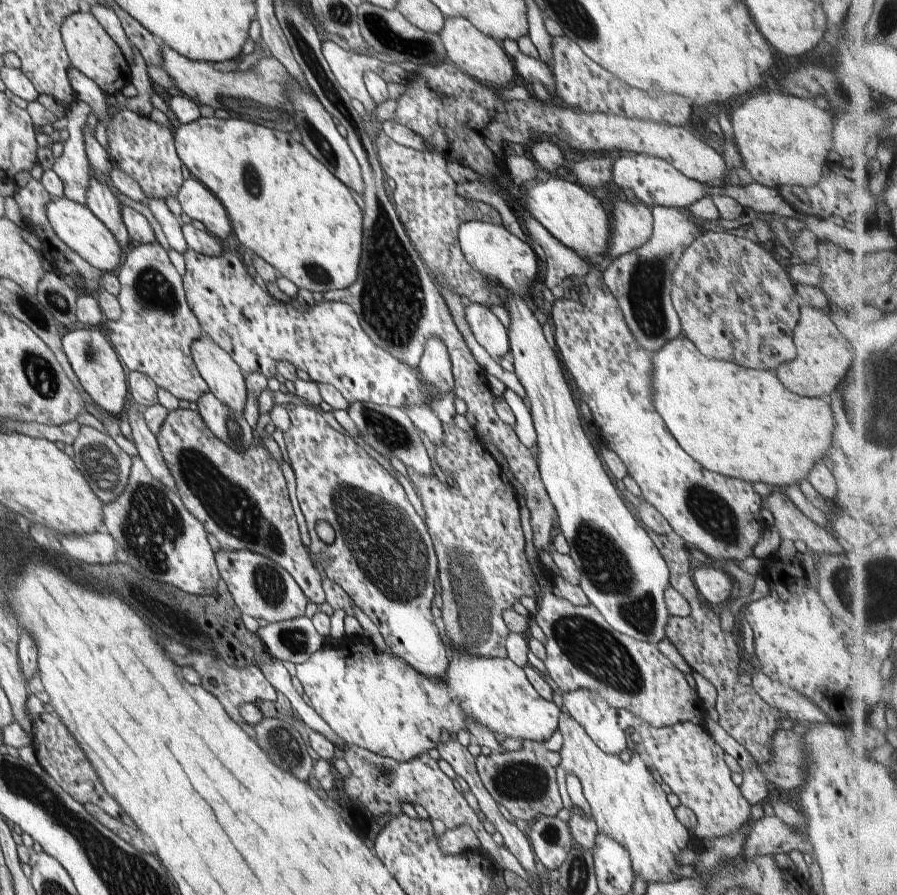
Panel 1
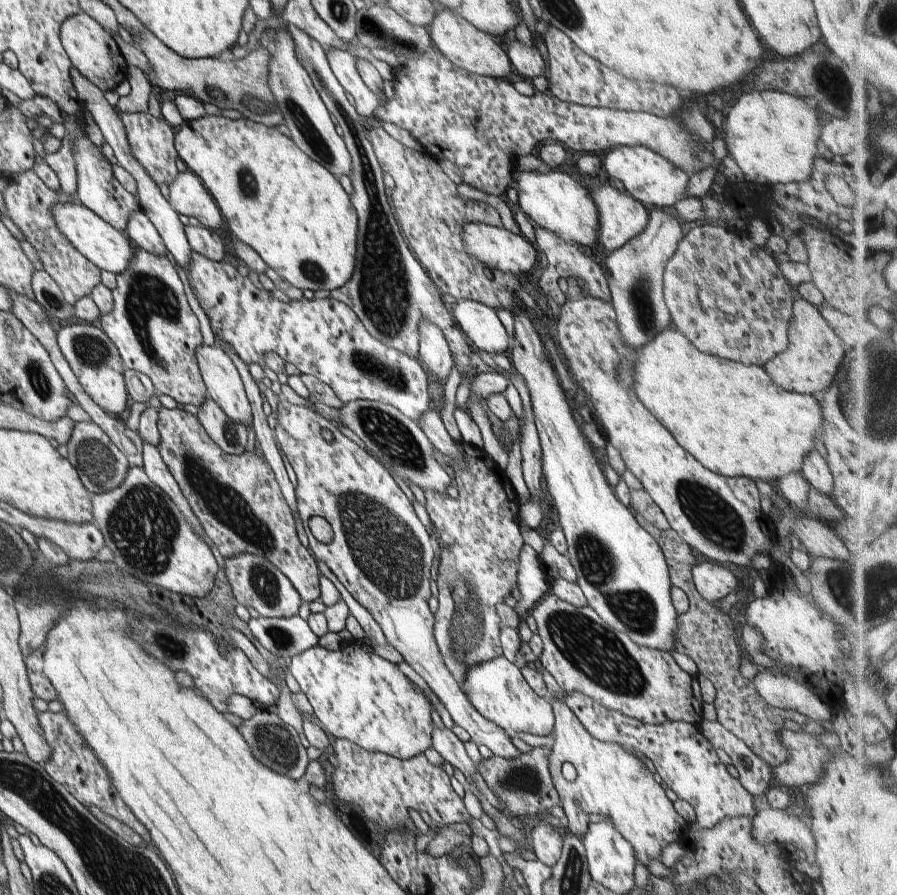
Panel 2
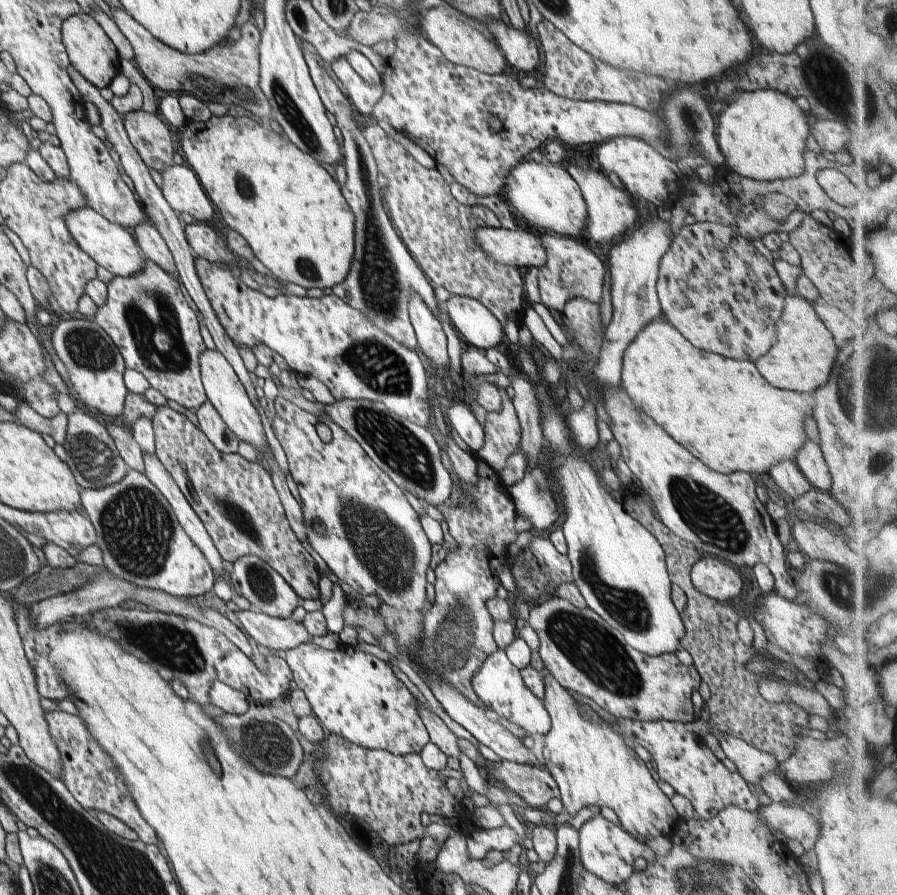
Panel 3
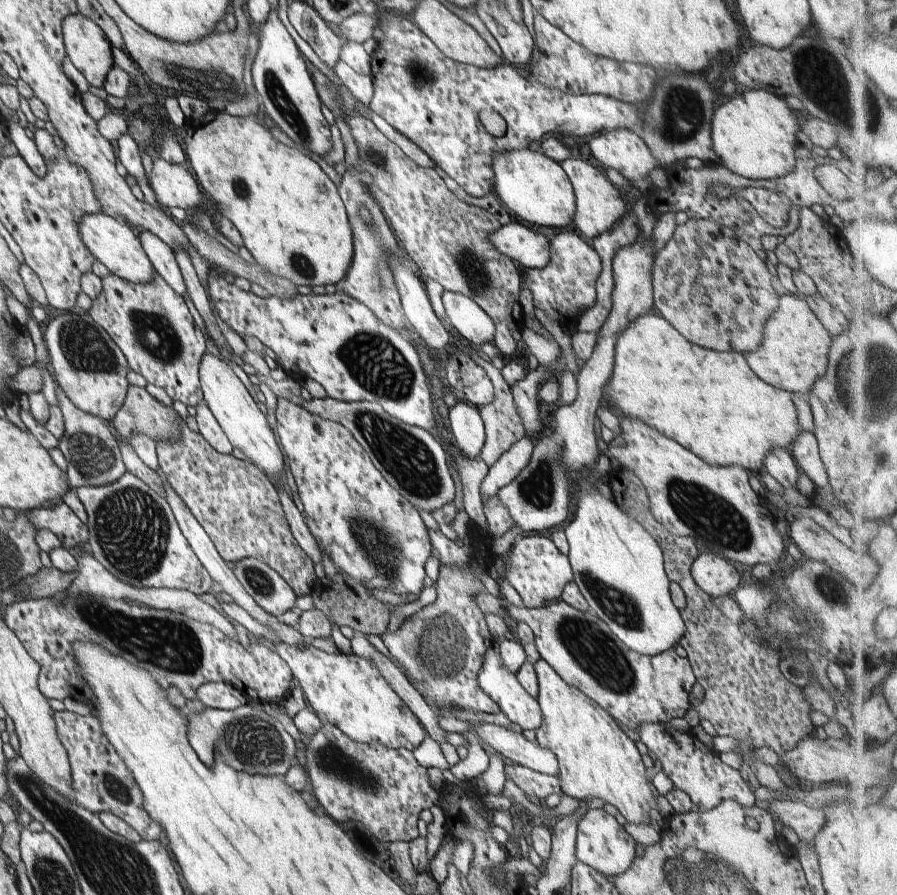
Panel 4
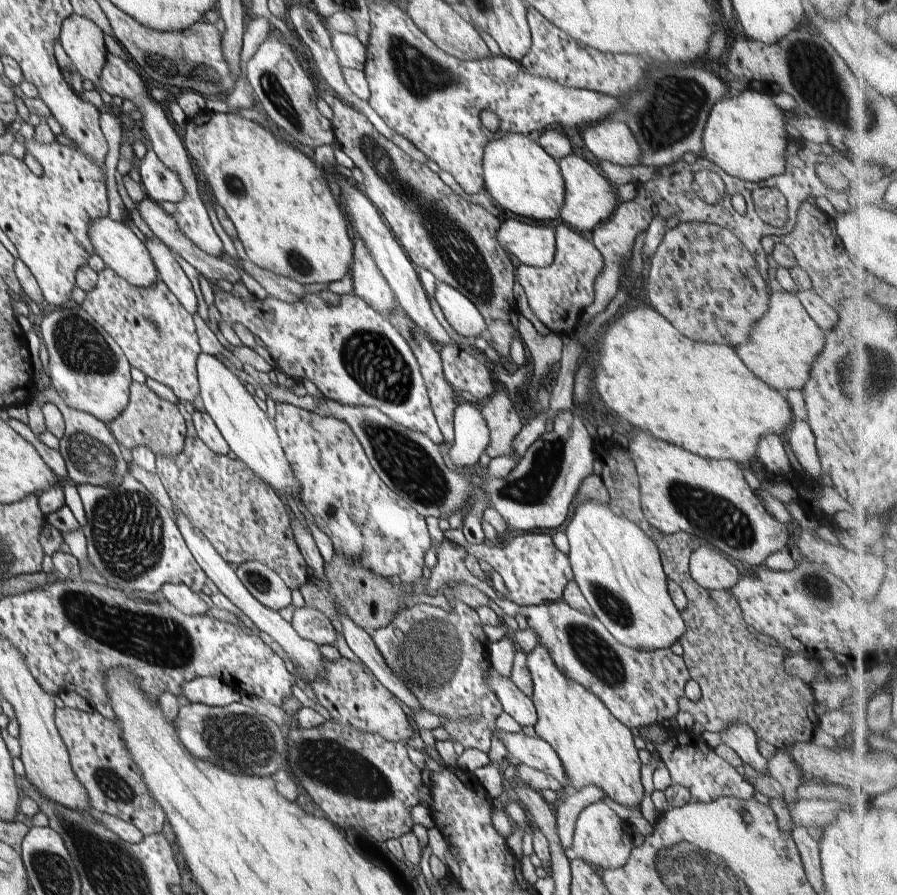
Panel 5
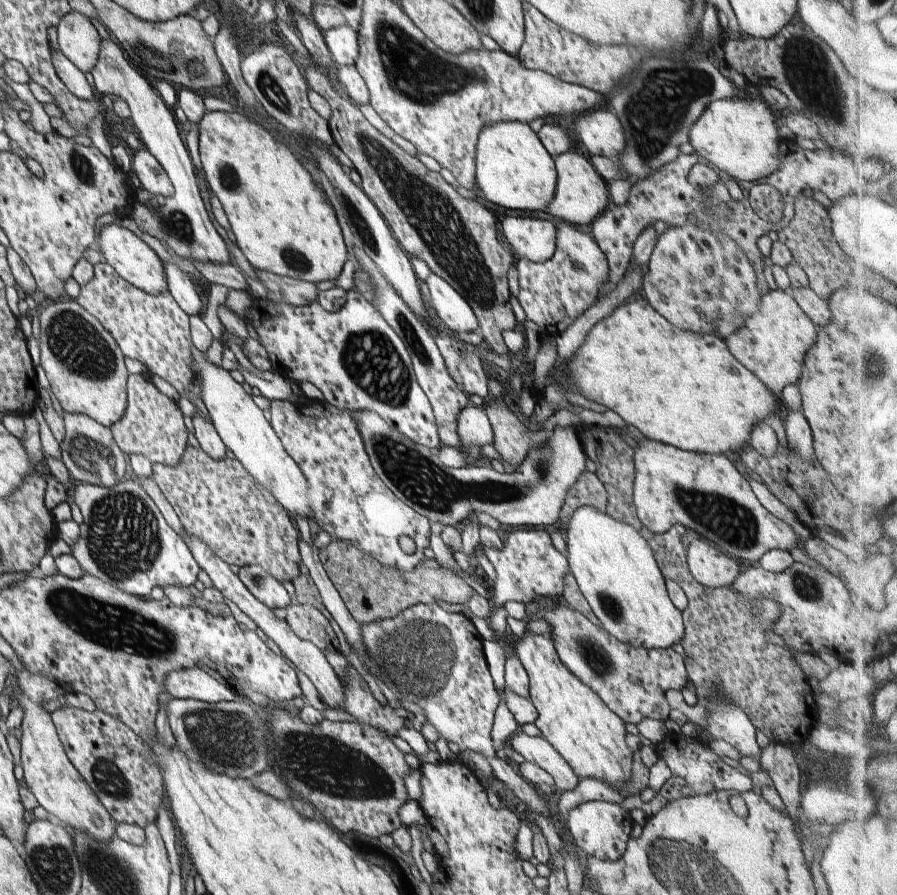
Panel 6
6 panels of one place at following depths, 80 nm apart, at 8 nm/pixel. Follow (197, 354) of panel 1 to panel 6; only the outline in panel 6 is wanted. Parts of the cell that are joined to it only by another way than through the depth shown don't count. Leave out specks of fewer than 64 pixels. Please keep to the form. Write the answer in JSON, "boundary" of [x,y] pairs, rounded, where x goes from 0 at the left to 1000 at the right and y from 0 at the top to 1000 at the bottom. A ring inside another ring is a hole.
{"boundary":[[[216,389],[214,392],[224,425],[222,442],[233,460],[233,468],[254,503],[261,506],[288,540],[299,550],[303,550],[323,579],[328,580],[330,574],[342,580],[344,575],[349,577],[344,564],[344,543],[340,532],[317,503],[312,488],[302,477],[302,472],[294,466],[292,454],[284,449],[281,440],[276,440],[270,430],[261,425],[255,413],[234,404],[227,394],[222,389]]]}

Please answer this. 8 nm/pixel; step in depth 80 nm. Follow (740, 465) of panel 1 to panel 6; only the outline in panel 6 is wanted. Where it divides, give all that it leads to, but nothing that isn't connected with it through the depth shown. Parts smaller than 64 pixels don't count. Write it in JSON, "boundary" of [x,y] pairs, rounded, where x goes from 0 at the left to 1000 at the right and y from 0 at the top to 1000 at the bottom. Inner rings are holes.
{"boundary":[[[709,335],[687,343],[680,353],[666,360],[654,372],[652,382],[643,390],[639,400],[631,404],[632,429],[635,434],[647,438],[653,446],[662,447],[680,458],[690,463],[699,474],[707,476],[720,489],[736,493],[744,497],[751,497],[761,504],[774,504],[777,506],[792,506],[795,508],[809,508],[813,505],[827,505],[835,496],[838,479],[846,473],[857,472],[856,465],[861,460],[873,465],[873,449],[837,415],[834,413],[822,400],[816,398],[812,385],[798,374],[778,373],[756,368],[745,360],[721,335]]]}

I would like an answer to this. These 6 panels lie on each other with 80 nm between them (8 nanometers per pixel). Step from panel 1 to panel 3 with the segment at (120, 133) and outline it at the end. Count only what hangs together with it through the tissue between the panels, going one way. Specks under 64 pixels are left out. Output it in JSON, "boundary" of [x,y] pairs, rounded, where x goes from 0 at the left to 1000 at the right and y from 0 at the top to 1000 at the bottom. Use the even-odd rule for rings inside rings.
{"boundary":[[[161,123],[135,131],[143,155],[164,188],[183,192],[194,185],[194,161],[187,139]]]}

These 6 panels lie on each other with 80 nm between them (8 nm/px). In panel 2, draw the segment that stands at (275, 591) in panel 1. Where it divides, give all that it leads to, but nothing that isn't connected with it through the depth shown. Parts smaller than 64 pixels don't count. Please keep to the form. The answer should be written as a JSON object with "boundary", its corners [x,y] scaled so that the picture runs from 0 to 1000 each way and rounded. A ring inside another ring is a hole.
{"boundary":[[[268,619],[251,626],[250,641],[259,656],[261,669],[275,679],[283,679],[290,688],[298,691],[322,691],[332,687],[332,682],[338,675],[334,664],[326,655],[326,650],[299,628],[297,623],[283,619]]]}

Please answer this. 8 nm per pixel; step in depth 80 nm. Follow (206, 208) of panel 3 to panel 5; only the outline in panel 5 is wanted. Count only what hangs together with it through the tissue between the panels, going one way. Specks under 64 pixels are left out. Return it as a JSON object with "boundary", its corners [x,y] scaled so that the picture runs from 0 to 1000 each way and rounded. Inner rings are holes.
{"boundary":[[[168,166],[161,179],[155,179],[152,188],[157,197],[158,210],[163,219],[175,227],[200,227],[206,220],[206,208],[201,198],[193,193]]]}

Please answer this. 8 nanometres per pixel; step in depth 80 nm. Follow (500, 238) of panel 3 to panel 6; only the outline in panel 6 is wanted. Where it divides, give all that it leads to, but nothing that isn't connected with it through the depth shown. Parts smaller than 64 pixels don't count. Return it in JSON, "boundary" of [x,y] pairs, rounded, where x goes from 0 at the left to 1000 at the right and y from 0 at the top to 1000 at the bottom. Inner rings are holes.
{"boundary":[[[566,241],[560,257],[576,289],[605,294],[618,286],[621,255],[613,246]]]}

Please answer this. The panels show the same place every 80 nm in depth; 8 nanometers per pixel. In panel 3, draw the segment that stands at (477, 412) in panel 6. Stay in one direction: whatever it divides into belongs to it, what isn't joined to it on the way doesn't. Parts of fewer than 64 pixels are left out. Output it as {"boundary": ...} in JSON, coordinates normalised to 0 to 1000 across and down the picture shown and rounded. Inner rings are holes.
{"boundary":[[[508,446],[506,453],[496,457],[496,465],[501,476],[511,483],[515,498],[531,508],[533,503],[540,498],[542,487],[540,478],[528,465],[524,451],[518,446]]]}

